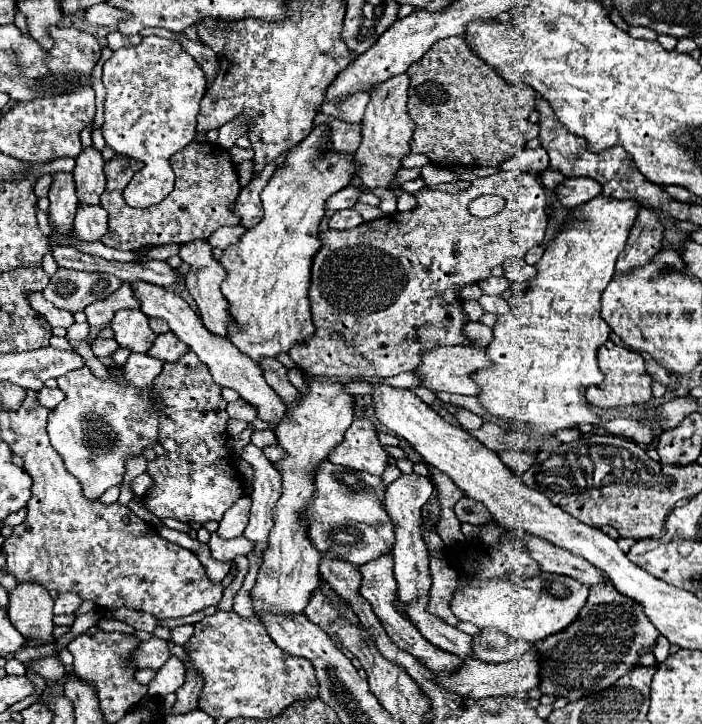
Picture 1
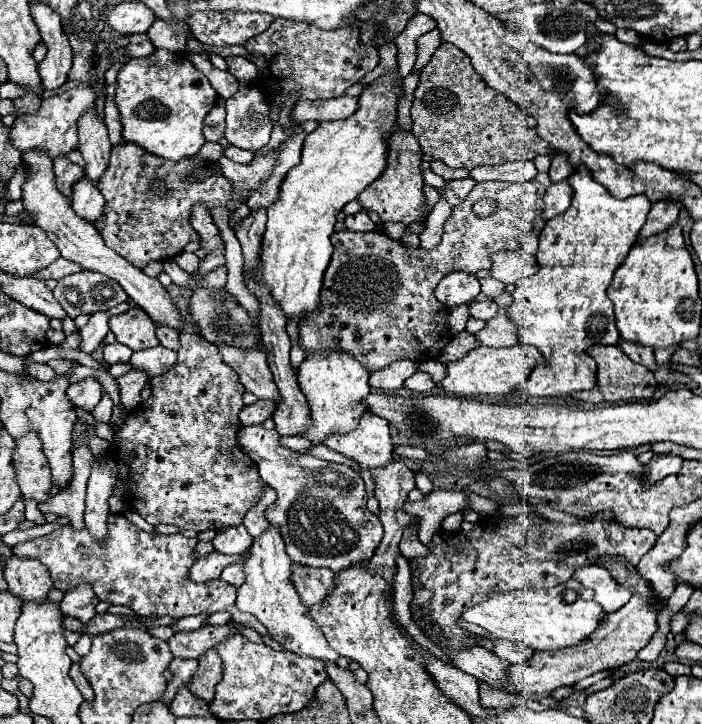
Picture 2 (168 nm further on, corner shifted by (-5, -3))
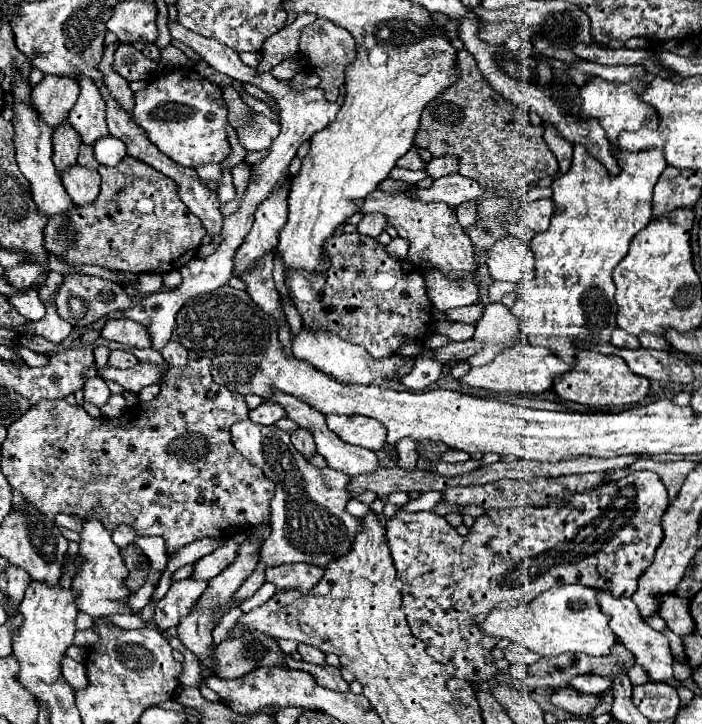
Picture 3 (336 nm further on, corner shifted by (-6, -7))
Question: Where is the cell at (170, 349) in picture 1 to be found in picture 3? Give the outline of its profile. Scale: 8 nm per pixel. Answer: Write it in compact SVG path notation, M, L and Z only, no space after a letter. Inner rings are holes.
M138 362L136 366L126 368L126 370L106 366L104 370L100 370L100 378L116 382L124 390L138 394L144 386L156 384L160 380L160 370L154 364L148 364L148 362Z

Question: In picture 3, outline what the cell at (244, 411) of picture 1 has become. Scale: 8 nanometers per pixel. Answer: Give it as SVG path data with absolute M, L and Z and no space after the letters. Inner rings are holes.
M264 400L258 408L250 410L250 418L252 418L254 422L266 424L266 426L276 424L276 422L278 422L280 418L284 418L284 416L286 416L284 408L282 408L280 404L276 404L276 402L272 402L272 400Z

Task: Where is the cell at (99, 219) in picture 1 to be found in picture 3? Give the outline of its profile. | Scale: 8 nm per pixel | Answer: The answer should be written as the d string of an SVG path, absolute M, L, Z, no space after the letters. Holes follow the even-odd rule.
M74 164L72 168L60 172L60 180L72 202L78 206L94 202L100 192L100 174L94 168Z

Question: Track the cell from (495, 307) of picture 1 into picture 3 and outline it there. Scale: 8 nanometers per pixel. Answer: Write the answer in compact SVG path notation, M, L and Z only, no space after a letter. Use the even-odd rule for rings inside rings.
M474 304L474 306L464 306L464 308L450 308L448 312L444 312L452 322L466 322L466 324L476 324L482 316L484 308Z

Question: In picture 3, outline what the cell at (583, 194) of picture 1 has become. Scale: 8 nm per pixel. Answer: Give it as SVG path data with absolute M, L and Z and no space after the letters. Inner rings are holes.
M540 198L536 202L530 202L520 214L518 214L518 224L526 226L532 232L544 232L548 230L550 216L554 212L554 204L548 198Z

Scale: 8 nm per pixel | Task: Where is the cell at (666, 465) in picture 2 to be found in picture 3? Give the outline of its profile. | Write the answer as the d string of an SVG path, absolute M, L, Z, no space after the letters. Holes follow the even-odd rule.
M642 470L642 472L634 472L634 474L628 474L628 476L620 478L620 482L600 484L600 488L594 488L592 492L576 492L576 494L564 498L564 500L556 500L556 504L546 504L544 508L532 508L532 506L524 508L522 506L522 508L488 510L486 514L476 518L476 522L470 528L468 536L460 536L456 532L456 528L452 528L442 516L436 516L434 512L406 512L406 510L398 510L392 518L386 520L386 538L388 538L388 548L390 548L390 554L392 554L398 578L402 582L402 610L406 614L408 626L410 626L412 634L418 636L426 644L426 652L436 662L440 662L444 666L444 674L446 676L458 680L458 684L470 682L472 688L474 688L474 684L488 682L490 678L494 678L498 674L498 668L494 666L494 658L492 658L492 648L496 646L496 640L492 636L482 632L480 620L484 620L484 616L488 616L488 612L492 608L510 608L510 606L528 604L536 596L546 592L548 588L564 586L564 584L584 584L584 586L590 586L590 588L596 588L596 590L610 590L612 596L616 596L616 598L620 598L620 596L632 598L632 594L636 592L636 586L638 586L638 578L652 564L656 548L660 546L660 540L662 540L660 518L662 518L666 508L668 508L668 492L666 492L662 480L658 478L658 474Z

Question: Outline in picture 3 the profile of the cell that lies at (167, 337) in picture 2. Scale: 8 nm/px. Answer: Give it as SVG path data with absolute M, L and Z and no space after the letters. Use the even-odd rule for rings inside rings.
M170 342L162 350L162 356L164 356L164 360L170 366L184 366L184 364L188 364L188 350L180 342Z

